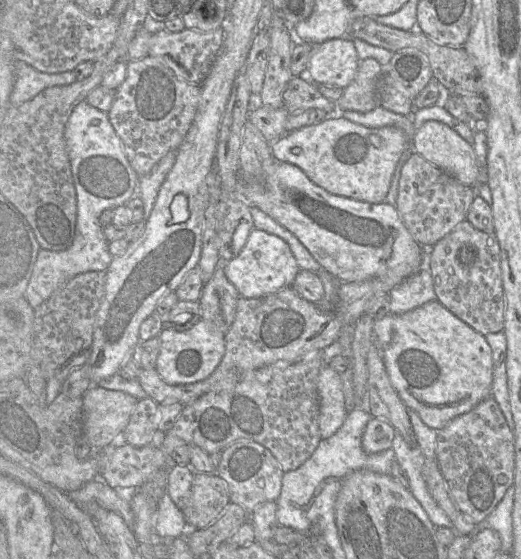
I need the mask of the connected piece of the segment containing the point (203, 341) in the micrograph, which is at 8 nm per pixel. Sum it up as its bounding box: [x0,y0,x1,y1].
[155,319,225,385]

